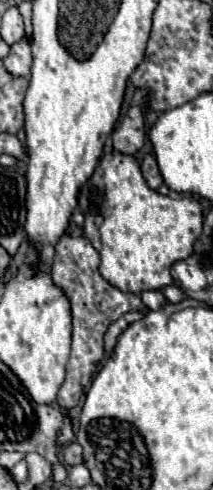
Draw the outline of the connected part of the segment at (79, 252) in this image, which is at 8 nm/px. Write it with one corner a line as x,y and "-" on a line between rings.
63,235
55,245
55,259
53,259
53,281
61,287
61,291
71,299
71,313
73,313
73,345
67,363
67,375
59,389
57,401
63,409
75,407
83,389
91,383
93,373
97,371
103,359
103,335
115,319
125,315
127,311
143,311
143,303
135,293
123,293
107,283
99,275
99,253
93,245
81,237

